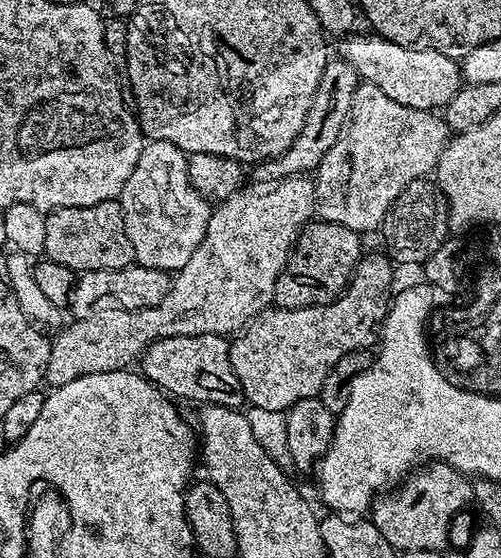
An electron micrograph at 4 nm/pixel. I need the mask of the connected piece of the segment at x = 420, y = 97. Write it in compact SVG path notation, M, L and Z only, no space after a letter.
M371 31L359 32L352 32L338 42L338 56L349 62L353 71L357 71L357 75L366 84L381 87L389 99L405 107L439 111L463 88L463 70L456 58L441 55L441 51L432 49L401 47L401 43L393 43Z

